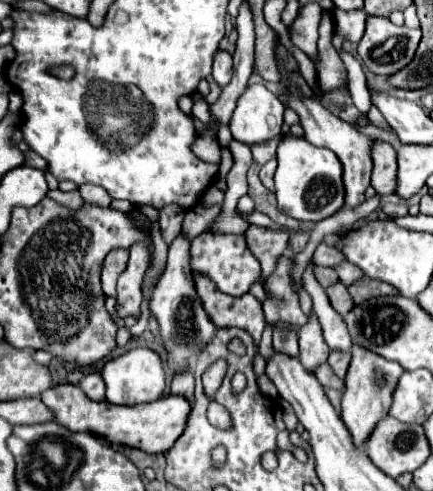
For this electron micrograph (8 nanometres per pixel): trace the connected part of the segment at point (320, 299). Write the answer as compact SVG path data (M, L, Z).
M314 263L306 265L306 269L302 273L302 285L314 301L314 311L320 319L324 339L332 351L348 351L352 347L352 337L348 335L348 327L344 327L344 317L336 315L336 311L332 311L332 307L330 307L332 303L328 303L326 289L320 287L320 283L316 283L316 275L312 275L312 267L316 267L316 265Z

